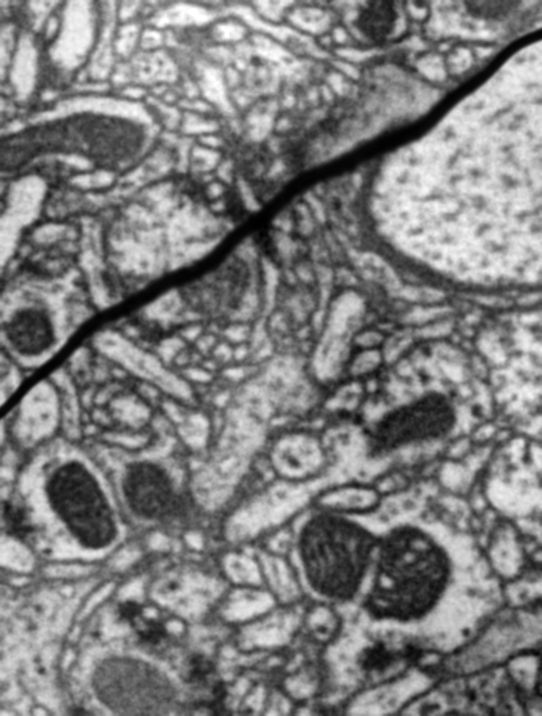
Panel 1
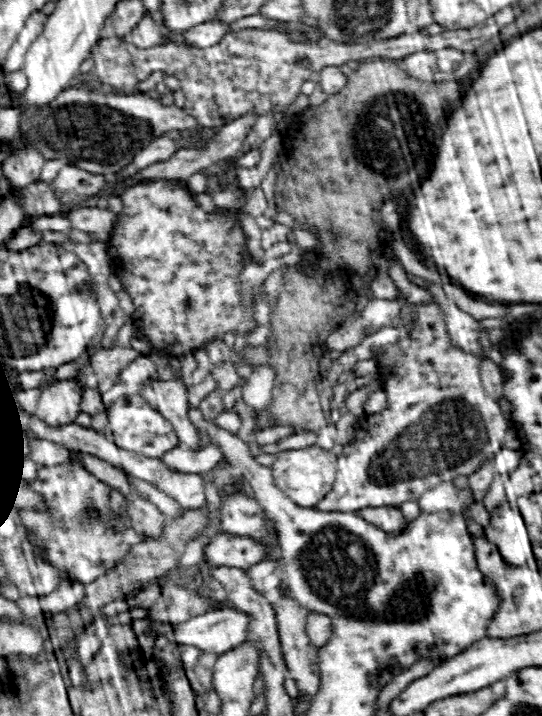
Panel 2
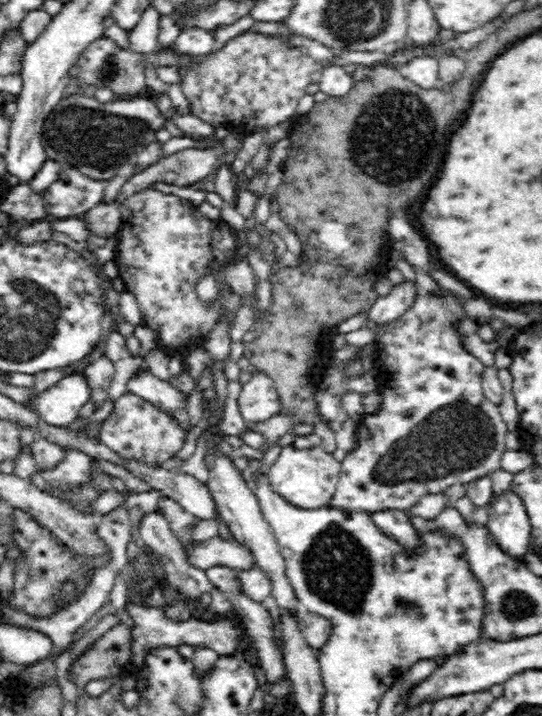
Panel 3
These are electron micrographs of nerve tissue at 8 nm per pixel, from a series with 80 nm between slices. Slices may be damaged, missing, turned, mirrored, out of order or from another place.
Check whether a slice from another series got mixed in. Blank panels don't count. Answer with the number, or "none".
none

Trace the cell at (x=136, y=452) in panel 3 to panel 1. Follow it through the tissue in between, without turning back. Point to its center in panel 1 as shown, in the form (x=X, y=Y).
(x=128, y=411)

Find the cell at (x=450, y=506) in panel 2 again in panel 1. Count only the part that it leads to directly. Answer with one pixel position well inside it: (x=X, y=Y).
(x=458, y=478)

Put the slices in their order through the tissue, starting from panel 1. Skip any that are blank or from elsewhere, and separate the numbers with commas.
1, 2, 3

